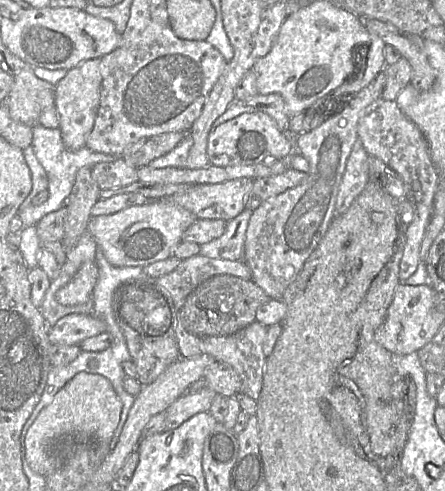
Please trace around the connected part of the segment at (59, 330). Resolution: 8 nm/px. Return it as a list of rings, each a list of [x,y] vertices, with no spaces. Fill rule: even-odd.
[[[73,313],[48,327],[51,345],[79,345],[82,341],[106,332],[106,324],[94,314]]]

